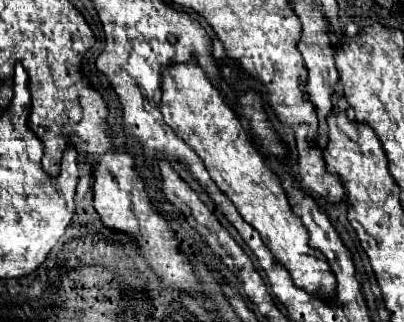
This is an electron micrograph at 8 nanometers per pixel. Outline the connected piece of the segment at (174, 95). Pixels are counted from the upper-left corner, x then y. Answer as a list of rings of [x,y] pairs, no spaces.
[[[195,61],[163,67],[161,89],[163,97],[159,109],[165,121],[177,133],[177,137],[197,151],[215,185],[229,197],[239,215],[261,233],[263,243],[291,273],[293,283],[313,297],[333,301],[337,283],[327,259],[317,249],[309,247],[309,233],[301,219],[291,211],[281,179],[267,167],[263,155],[255,149],[255,143],[241,125],[237,113],[229,107],[223,93],[219,93],[219,89]]]

